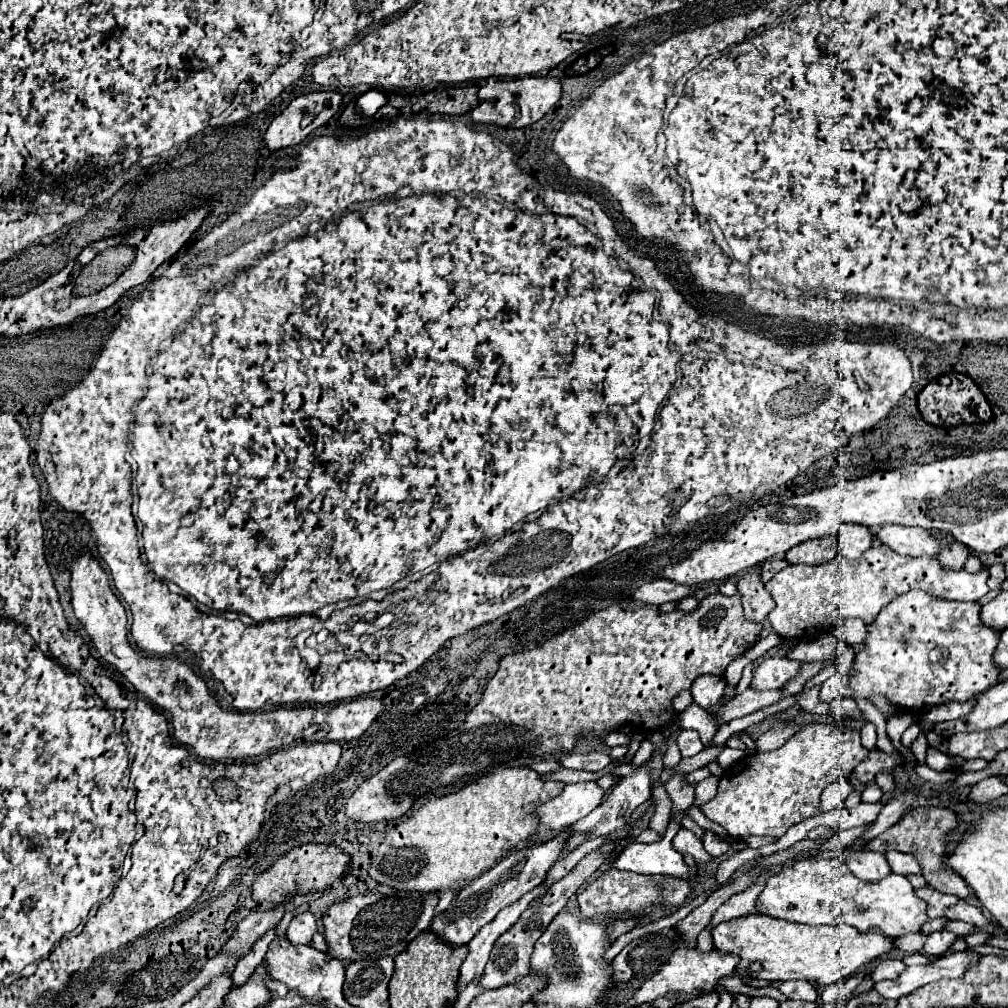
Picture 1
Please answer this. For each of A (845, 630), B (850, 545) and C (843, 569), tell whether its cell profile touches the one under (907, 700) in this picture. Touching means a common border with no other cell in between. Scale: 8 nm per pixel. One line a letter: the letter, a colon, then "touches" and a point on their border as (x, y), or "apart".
A: touches (866, 633)
B: apart
C: touches (928, 593)

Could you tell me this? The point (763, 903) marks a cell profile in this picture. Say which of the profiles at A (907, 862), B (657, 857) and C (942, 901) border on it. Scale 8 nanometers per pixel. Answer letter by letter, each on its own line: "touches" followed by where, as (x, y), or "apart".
A: touches (898, 873)
B: apart
C: touches (924, 901)

